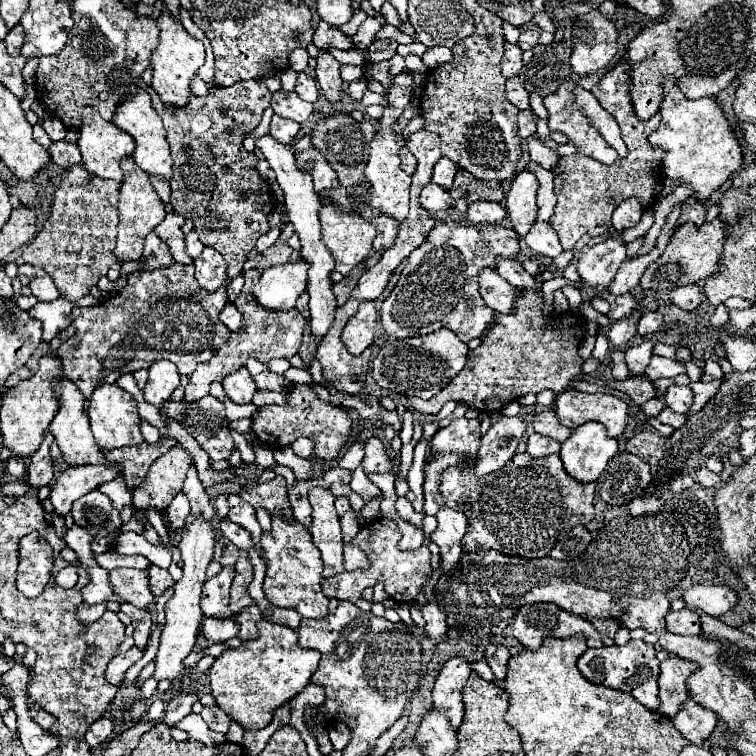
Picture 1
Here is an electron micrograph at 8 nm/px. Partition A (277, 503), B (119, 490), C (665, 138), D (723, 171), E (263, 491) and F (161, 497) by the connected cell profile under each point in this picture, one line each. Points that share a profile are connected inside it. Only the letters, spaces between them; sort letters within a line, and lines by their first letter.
A E
B
C D
F

